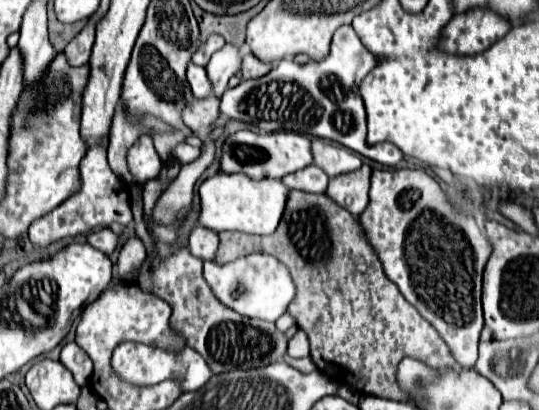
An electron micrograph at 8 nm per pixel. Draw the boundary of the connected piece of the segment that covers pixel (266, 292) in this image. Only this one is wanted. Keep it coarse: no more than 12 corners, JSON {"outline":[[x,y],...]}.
{"outline":[[273,255],[205,261],[217,299],[277,321],[297,293]]}

